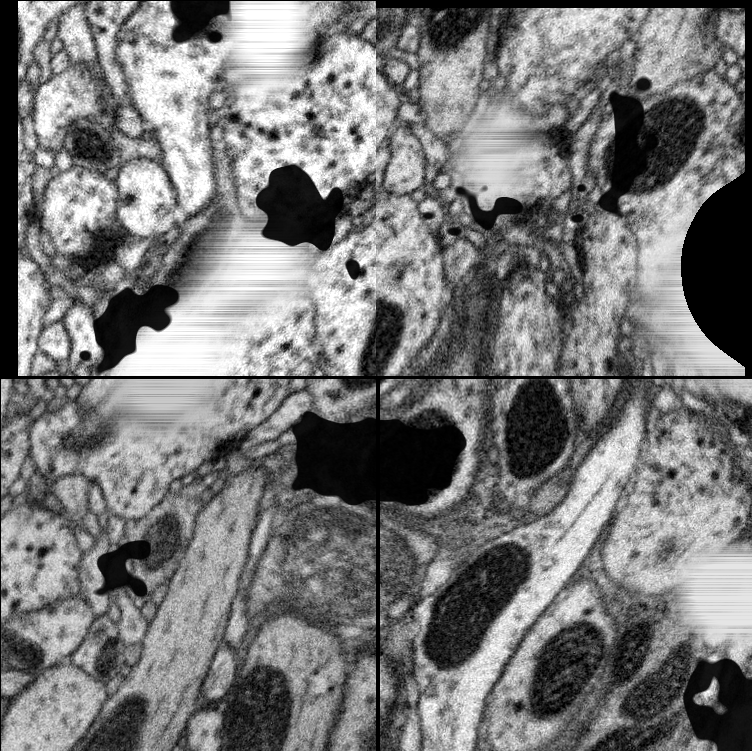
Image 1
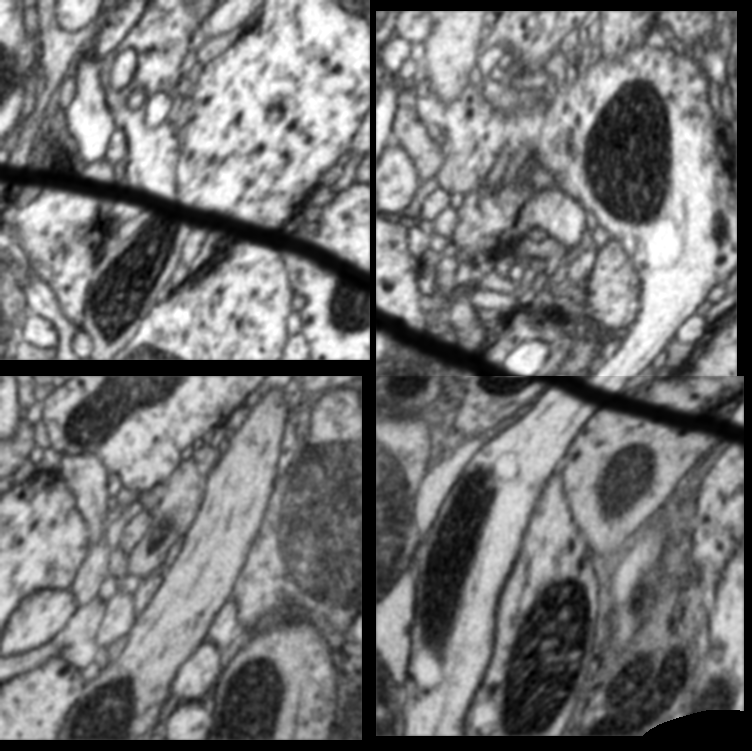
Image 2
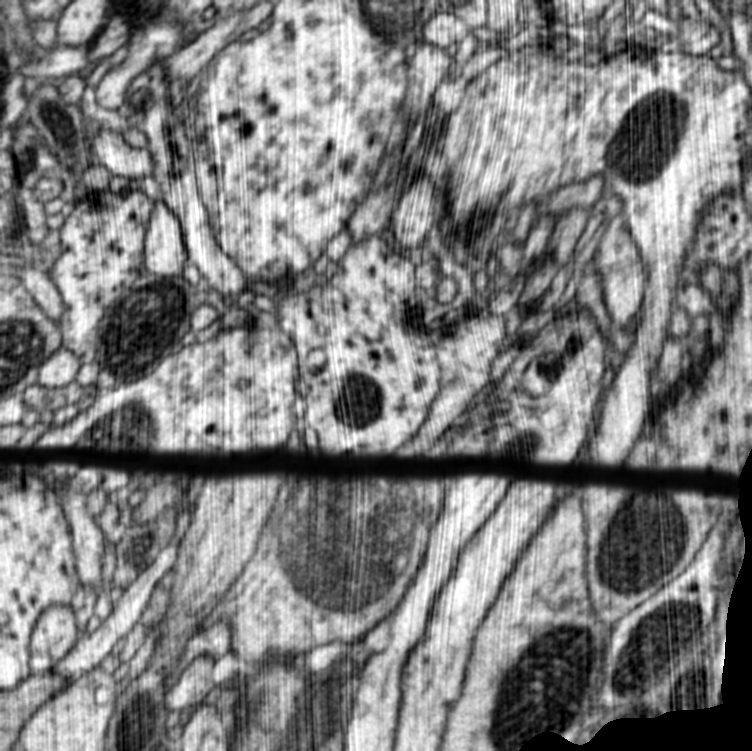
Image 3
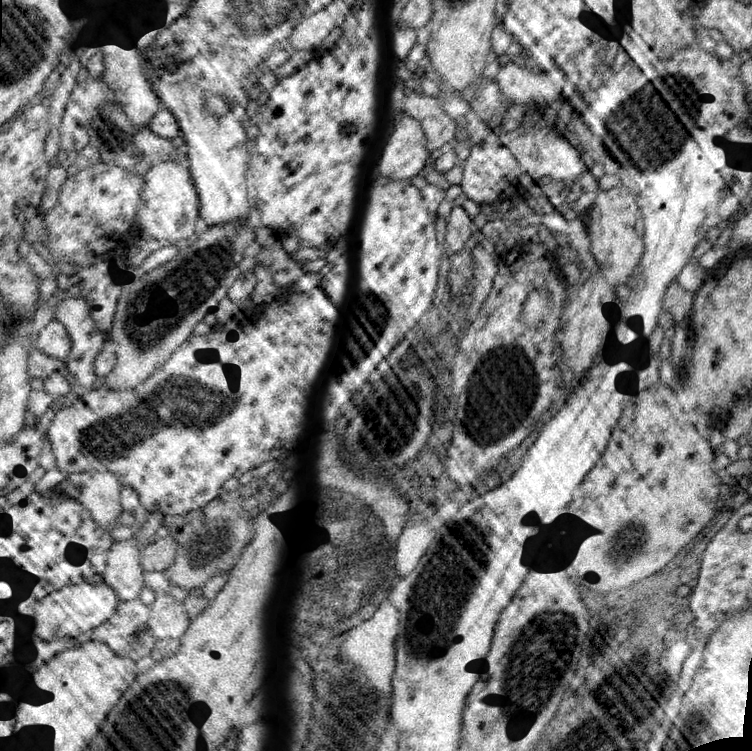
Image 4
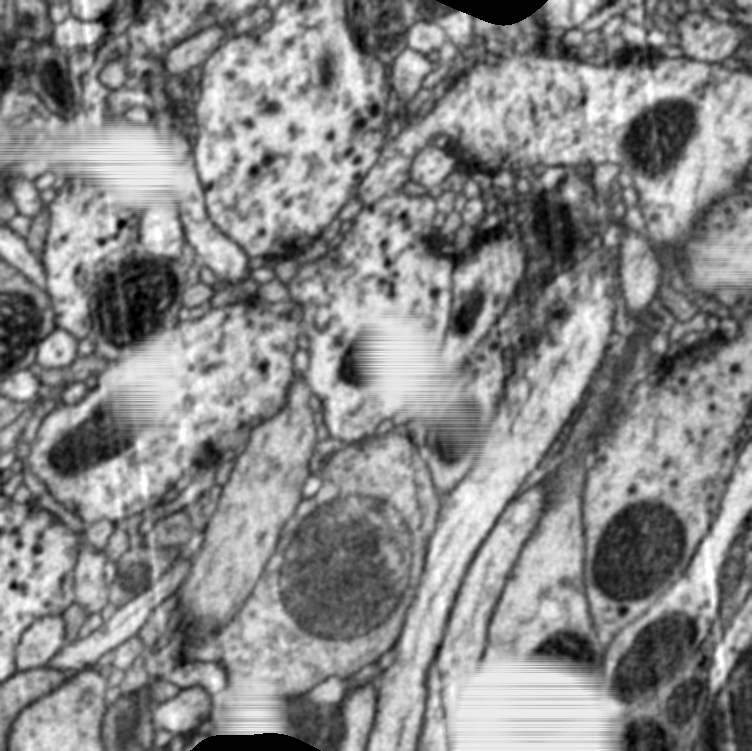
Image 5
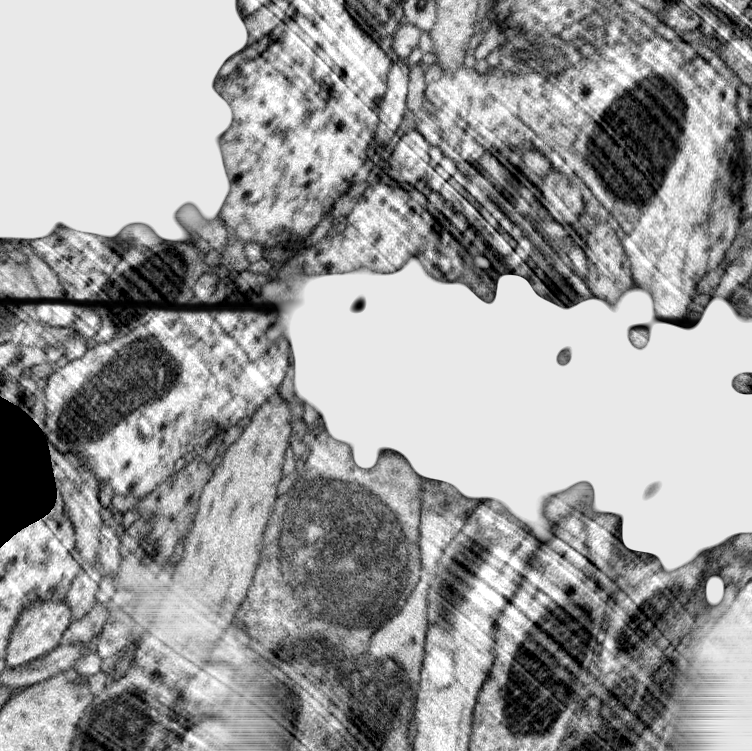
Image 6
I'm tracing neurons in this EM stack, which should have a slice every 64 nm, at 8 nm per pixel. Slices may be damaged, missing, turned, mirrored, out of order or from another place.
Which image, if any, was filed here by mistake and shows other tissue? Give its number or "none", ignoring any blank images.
none

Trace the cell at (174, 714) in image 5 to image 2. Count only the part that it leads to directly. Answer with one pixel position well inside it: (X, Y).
(193, 679)

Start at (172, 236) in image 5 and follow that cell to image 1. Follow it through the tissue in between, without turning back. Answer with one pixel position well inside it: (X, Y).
(145, 187)

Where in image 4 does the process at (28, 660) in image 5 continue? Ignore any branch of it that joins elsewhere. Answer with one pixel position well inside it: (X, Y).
(75, 610)

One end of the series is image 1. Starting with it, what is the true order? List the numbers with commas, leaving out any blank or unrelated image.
1, 4, 2, 6, 3, 5

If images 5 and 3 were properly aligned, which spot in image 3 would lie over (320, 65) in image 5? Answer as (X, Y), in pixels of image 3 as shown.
(327, 58)

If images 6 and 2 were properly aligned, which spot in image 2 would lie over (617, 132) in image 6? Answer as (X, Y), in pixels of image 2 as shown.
(610, 145)

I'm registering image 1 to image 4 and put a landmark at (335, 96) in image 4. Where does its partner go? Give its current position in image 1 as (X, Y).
(302, 101)

